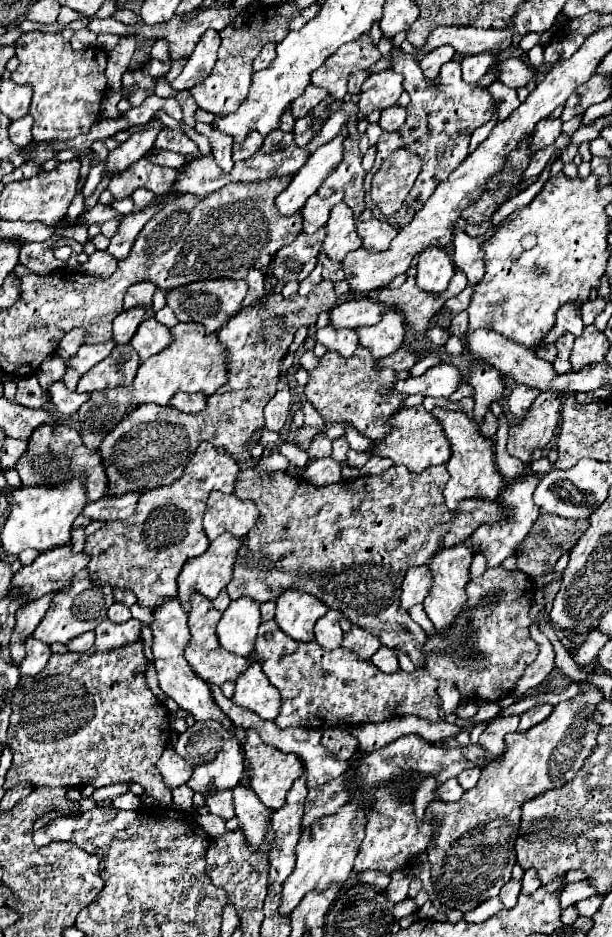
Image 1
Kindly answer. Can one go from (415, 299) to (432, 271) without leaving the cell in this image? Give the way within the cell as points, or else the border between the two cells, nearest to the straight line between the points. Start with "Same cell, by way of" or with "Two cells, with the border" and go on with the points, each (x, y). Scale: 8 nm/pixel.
Two cells, with the border (415, 278), (416, 286), (420, 290), (429, 293), (442, 293), (448, 289), (448, 286), (450, 285), (450, 280), (454, 277), (455, 274), (455, 267)

